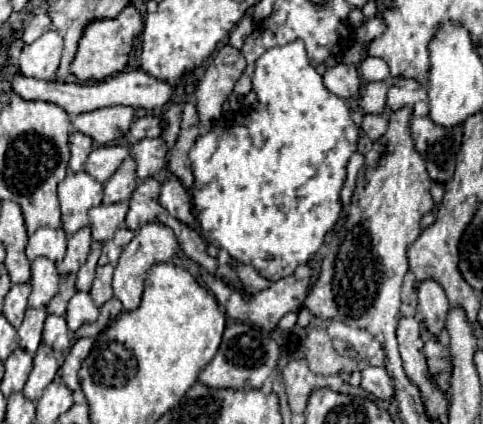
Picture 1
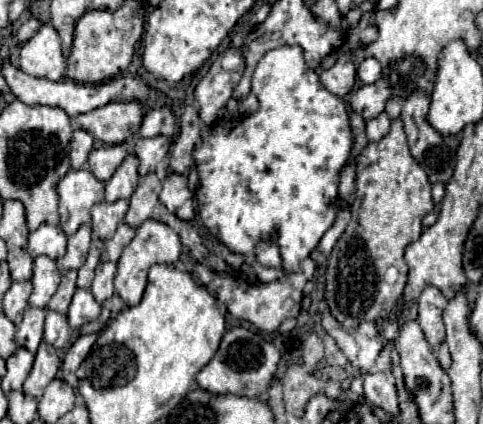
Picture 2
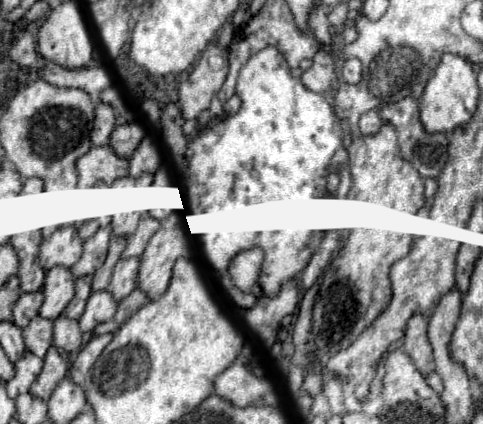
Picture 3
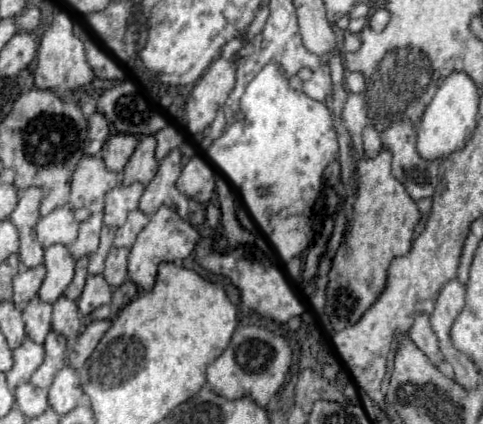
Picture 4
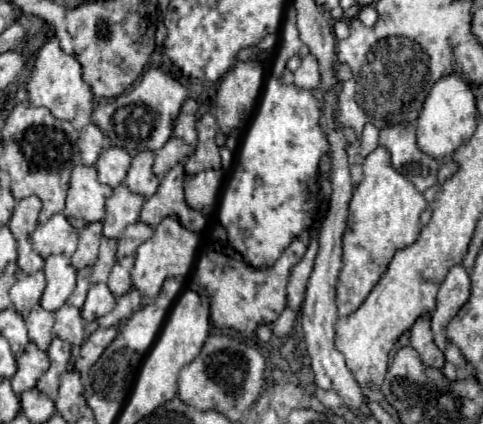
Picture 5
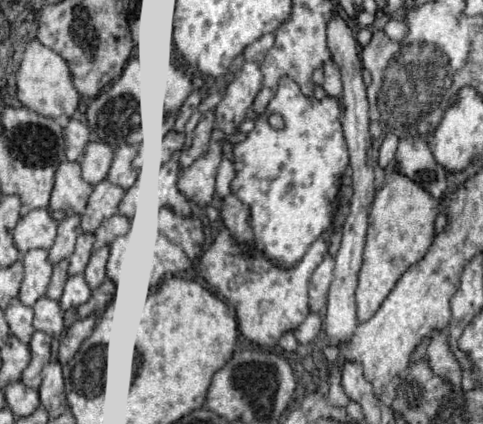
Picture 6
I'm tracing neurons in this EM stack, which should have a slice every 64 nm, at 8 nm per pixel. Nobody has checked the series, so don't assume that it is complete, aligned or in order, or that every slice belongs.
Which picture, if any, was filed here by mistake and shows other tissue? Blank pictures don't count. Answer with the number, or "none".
none

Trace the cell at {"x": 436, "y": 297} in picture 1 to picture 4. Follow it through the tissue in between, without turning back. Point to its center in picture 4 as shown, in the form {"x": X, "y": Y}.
{"x": 422, "y": 335}

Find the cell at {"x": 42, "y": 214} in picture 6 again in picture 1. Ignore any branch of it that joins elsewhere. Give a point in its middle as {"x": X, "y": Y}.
{"x": 47, "y": 243}

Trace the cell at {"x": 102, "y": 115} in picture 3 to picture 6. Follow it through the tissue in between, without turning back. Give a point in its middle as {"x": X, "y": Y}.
{"x": 77, "y": 134}

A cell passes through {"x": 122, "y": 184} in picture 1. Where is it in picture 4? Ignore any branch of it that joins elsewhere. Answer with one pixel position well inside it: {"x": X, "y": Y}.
{"x": 142, "y": 168}

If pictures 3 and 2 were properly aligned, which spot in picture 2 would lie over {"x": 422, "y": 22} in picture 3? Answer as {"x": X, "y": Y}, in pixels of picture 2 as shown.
{"x": 433, "y": 25}

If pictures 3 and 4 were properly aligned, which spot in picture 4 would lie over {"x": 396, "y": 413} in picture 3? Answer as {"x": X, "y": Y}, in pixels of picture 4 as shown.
{"x": 407, "y": 391}

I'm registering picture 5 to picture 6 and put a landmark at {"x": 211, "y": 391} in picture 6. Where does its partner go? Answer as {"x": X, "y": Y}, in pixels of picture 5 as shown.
{"x": 181, "y": 386}

